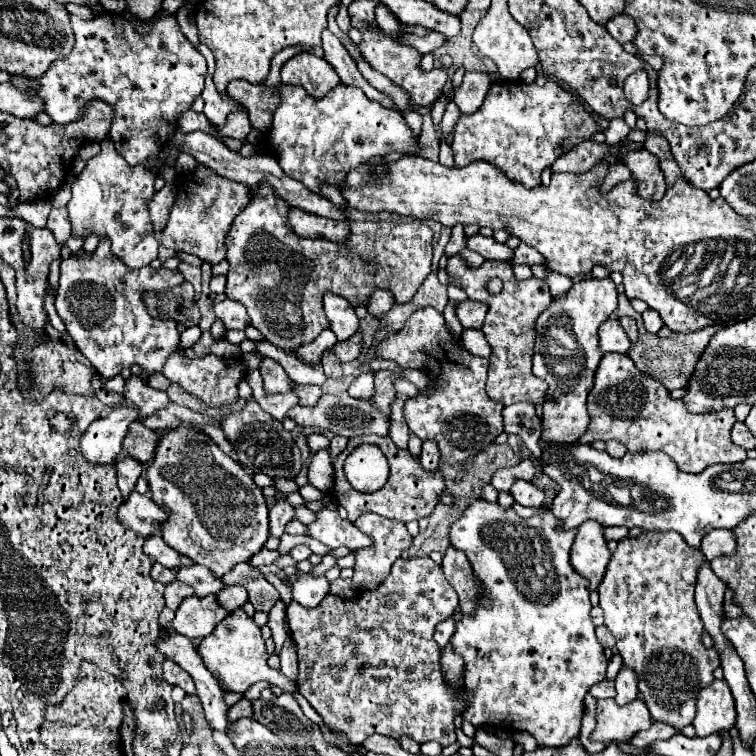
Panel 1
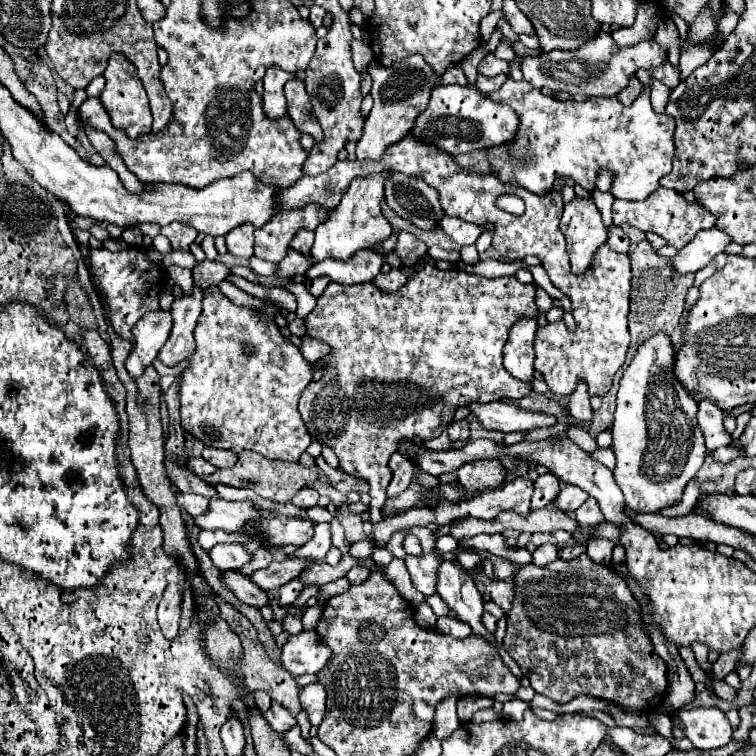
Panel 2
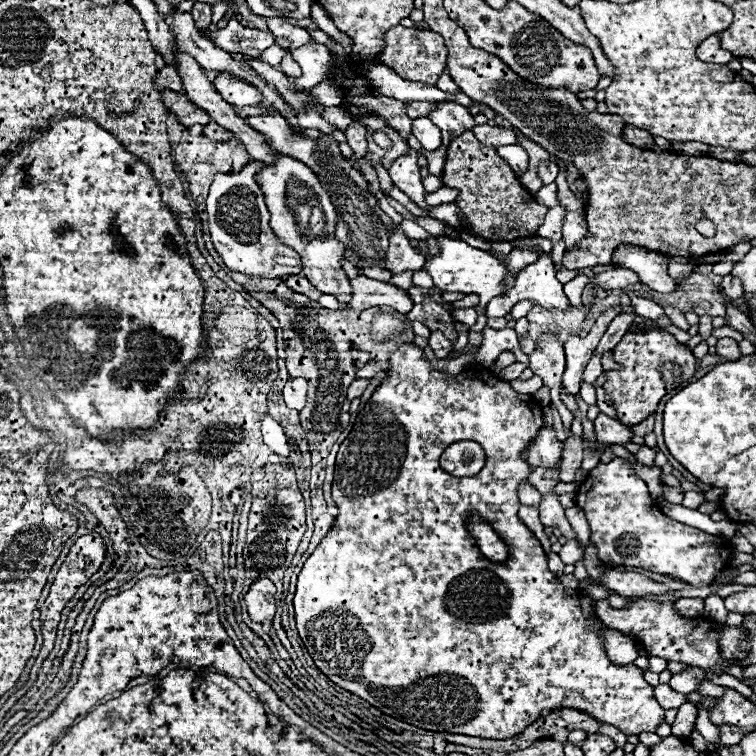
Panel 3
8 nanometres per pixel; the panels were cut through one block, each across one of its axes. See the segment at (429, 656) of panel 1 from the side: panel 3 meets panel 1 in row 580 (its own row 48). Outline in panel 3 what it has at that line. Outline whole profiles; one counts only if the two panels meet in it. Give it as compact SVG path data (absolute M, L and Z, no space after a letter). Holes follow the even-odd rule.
M392 26L384 34L384 50L374 58L376 62L392 68L394 72L402 74L404 80L414 80L414 82L426 82L426 84L436 84L438 78L442 76L446 68L446 54L448 48L444 44L444 38L438 32L432 30L420 30L420 28L404 28L404 26Z

